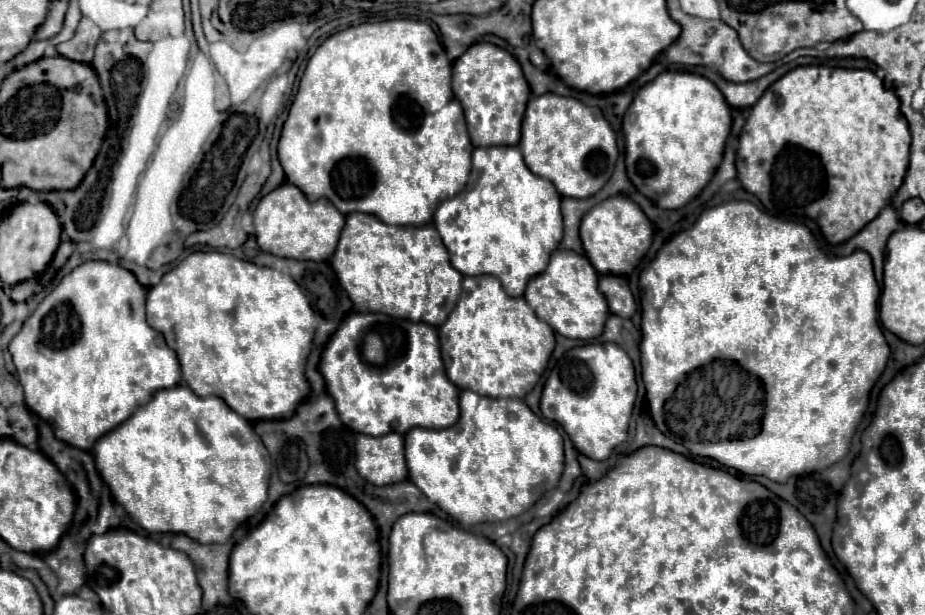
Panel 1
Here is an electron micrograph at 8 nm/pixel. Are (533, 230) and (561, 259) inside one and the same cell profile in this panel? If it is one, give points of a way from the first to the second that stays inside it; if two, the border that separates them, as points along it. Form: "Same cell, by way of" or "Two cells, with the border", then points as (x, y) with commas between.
Two cells, with the border (524, 294), (530, 280), (533, 280), (538, 274), (546, 270), (551, 253), (558, 248)

